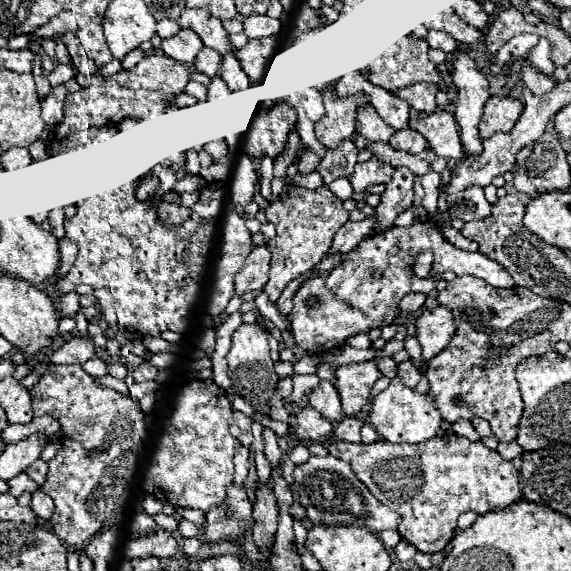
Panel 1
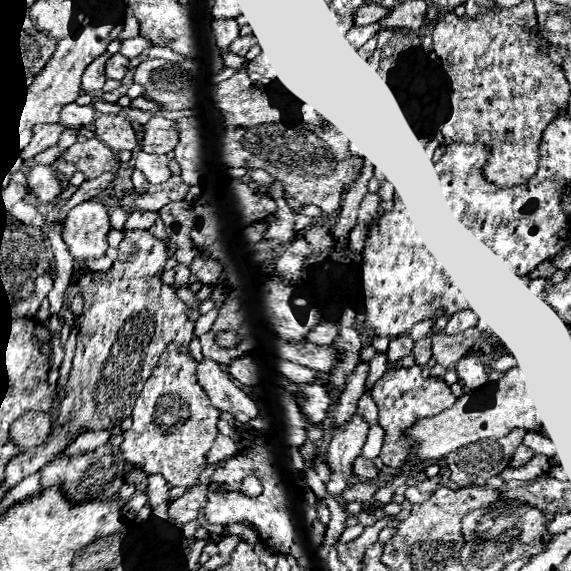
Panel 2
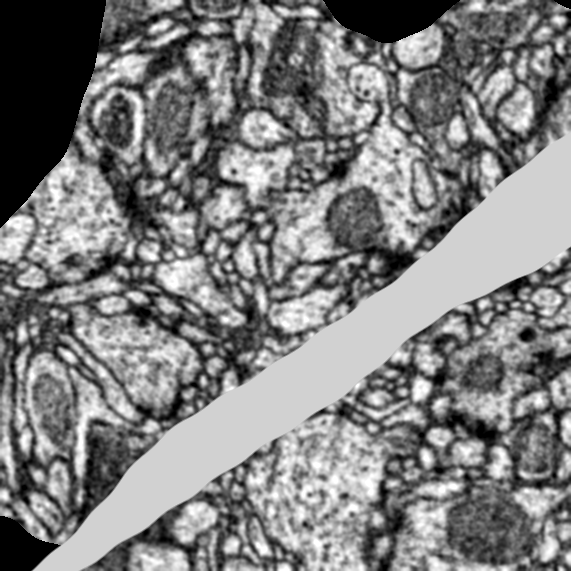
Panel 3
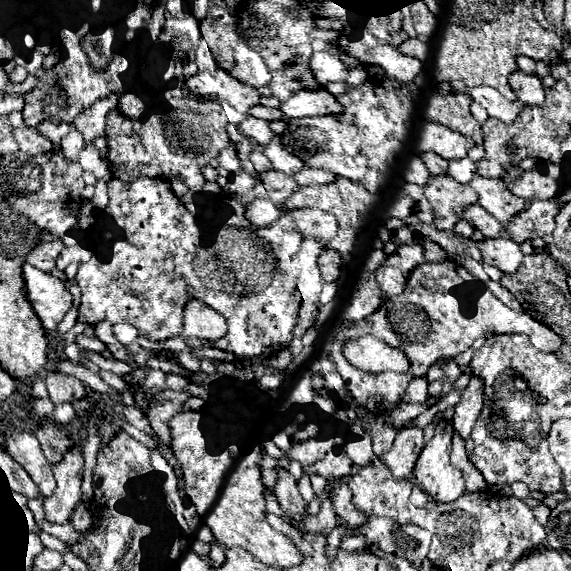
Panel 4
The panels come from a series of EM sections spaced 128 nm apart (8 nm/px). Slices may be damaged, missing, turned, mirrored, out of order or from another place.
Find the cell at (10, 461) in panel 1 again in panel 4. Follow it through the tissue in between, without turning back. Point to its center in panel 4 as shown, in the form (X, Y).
(67, 477)

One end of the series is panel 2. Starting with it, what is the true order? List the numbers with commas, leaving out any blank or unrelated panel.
2, 3, 4, 1

